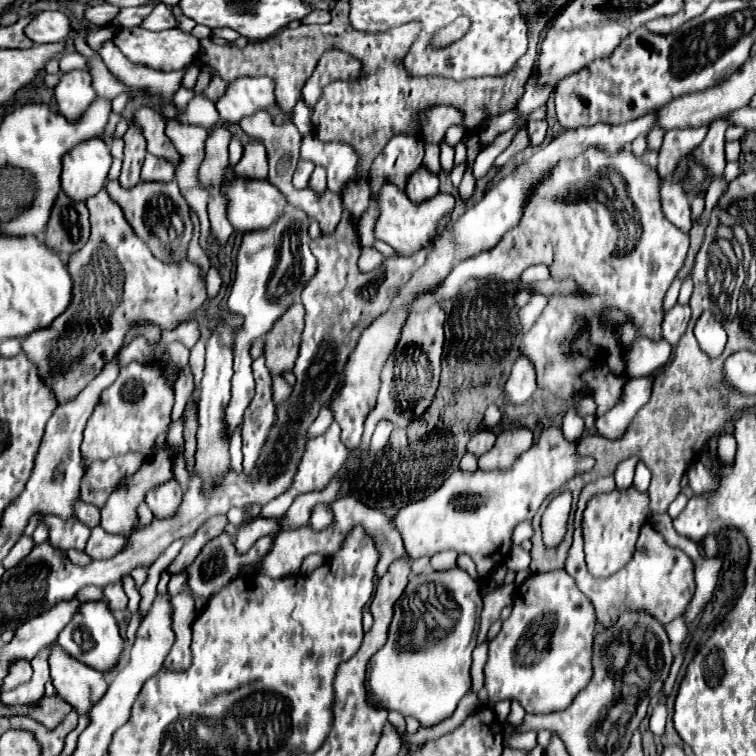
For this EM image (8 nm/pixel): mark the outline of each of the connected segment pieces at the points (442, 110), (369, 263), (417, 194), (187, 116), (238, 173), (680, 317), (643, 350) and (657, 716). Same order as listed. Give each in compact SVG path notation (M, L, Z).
M436 106L422 114L420 136L424 142L432 140L438 144L452 124L464 128L464 112L458 106Z
M362 248L360 262L358 262L362 272L370 272L370 270L382 266L382 262L384 262L384 256L376 248Z
M420 168L416 174L412 174L412 182L408 182L406 194L408 198L412 198L412 202L424 202L432 198L434 194L438 194L438 176L428 174L428 170Z
M195 95L186 112L178 114L182 124L196 124L202 126L206 130L212 130L218 124L219 114L216 110L215 104L201 95Z
M246 142L242 158L238 164L232 166L234 178L266 178L268 176L268 162L266 162L266 148L262 142Z
M676 304L670 312L664 314L664 320L662 320L662 338L664 338L670 346L676 346L678 340L682 338L684 330L686 330L688 320L690 320L690 310L688 310L688 306Z
M640 338L636 340L626 354L626 372L628 376L652 376L660 366L670 360L670 350L666 342Z
M656 704L650 716L650 730L654 736L662 736L664 734L664 726L666 726L666 706L664 704Z

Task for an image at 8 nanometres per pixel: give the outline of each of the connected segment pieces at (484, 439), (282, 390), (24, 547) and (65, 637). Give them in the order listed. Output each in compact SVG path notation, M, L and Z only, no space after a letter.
M482 430L480 434L472 436L472 440L468 442L468 452L474 454L476 458L480 458L494 446L494 442L496 442L496 436L490 430Z
M272 378L272 400L276 406L286 402L292 394L292 386L284 378Z
M22 536L22 538L12 546L10 554L4 558L2 566L4 566L6 570L10 570L12 566L18 566L18 564L32 552L32 548L34 548L34 540L28 538L28 536Z
M106 600L100 602L84 602L84 606L80 608L80 614L76 614L76 618L72 618L72 622L62 630L58 644L78 662L92 666L94 670L102 672L102 674L110 674L118 668L122 652L124 652L124 640L118 632L118 624L114 620L114 614L110 612Z

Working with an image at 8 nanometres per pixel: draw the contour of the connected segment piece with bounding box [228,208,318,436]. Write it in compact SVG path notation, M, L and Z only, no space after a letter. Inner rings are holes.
M290 208L276 226L270 230L256 230L246 232L242 236L242 244L236 258L236 280L230 290L228 308L232 314L240 314L244 318L242 326L234 330L234 378L232 378L232 402L228 404L228 436L232 430L242 424L242 414L248 408L254 396L254 376L252 376L252 358L250 346L256 338L266 336L274 322L294 304L300 302L300 292L316 274L316 258L308 248L308 216L298 210Z

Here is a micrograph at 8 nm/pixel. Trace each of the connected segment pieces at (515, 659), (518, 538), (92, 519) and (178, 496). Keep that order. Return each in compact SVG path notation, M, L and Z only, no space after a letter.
M552 570L544 574L532 574L522 586L514 592L514 608L508 620L502 622L502 630L488 644L488 662L484 666L484 688L488 692L488 708L494 708L496 702L508 698L518 700L528 714L556 712L566 710L572 704L572 698L590 682L592 678L592 638L594 638L596 616L592 602L580 594L572 576L564 570Z
M522 522L522 524L518 524L516 528L514 528L514 532L512 532L512 544L520 544L522 540L526 540L526 538L530 538L532 536L532 526L530 526L530 522Z
M78 498L76 504L74 504L74 514L76 514L76 518L78 518L80 522L84 522L84 524L90 526L90 528L94 528L94 526L100 524L100 508L96 508L96 506L92 506L92 504L86 504L86 502L82 502L80 498Z
M172 480L152 490L152 494L148 494L146 498L146 504L152 510L154 518L170 518L176 514L178 506L182 504L182 496L184 496L182 488L178 486L176 480Z

